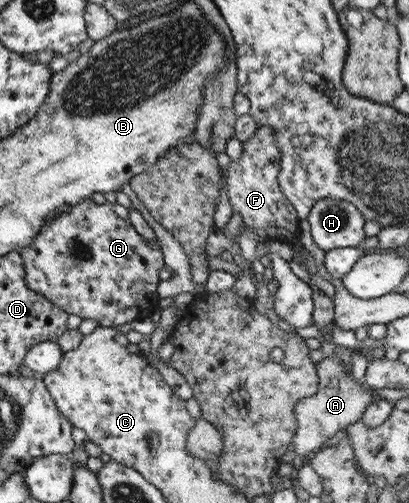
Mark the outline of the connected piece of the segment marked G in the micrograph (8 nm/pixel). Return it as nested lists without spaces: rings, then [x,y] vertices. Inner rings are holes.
[[[82,198],[76,204],[71,205],[66,211],[58,214],[53,220],[48,220],[46,224],[42,224],[42,228],[38,230],[38,234],[34,235],[30,244],[24,249],[19,250],[23,267],[24,267],[24,281],[28,289],[34,290],[36,293],[45,297],[50,303],[58,306],[62,311],[67,314],[78,315],[80,319],[94,319],[98,326],[102,327],[119,327],[123,323],[129,323],[133,319],[137,318],[136,314],[146,317],[150,311],[154,311],[157,305],[156,285],[158,285],[158,271],[164,266],[162,260],[162,252],[160,252],[159,243],[156,241],[154,244],[146,242],[138,232],[134,229],[134,226],[129,220],[121,219],[112,212],[110,203],[96,204],[90,200],[90,198]]]

